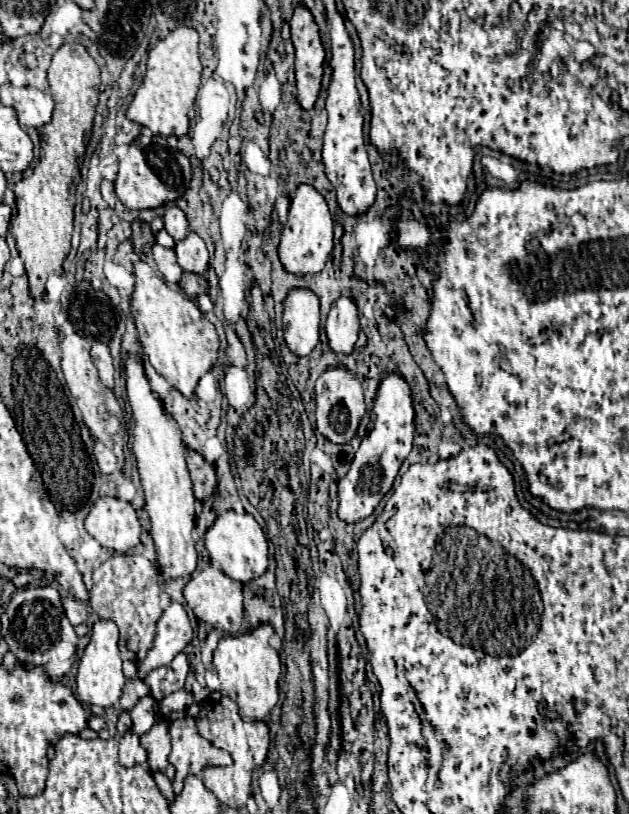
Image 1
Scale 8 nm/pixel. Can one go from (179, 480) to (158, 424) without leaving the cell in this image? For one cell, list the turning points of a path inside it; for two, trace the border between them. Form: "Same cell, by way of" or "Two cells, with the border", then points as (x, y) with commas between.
Same cell, by way of (180, 475)

